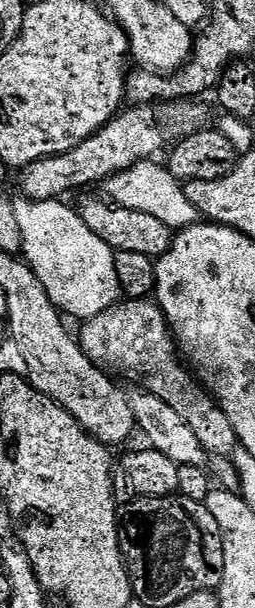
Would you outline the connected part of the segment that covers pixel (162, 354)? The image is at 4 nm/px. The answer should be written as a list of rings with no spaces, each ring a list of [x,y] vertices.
[[[126,298],[111,309],[84,320],[80,327],[81,348],[92,363],[104,365],[110,372],[118,371],[144,394],[167,401],[167,405],[171,405],[171,409],[195,429],[195,437],[199,437],[210,456],[229,457],[237,450],[237,434],[231,421],[227,421],[227,413],[223,413],[216,399],[197,382],[183,362],[169,330],[169,322],[156,302],[148,298]]]

